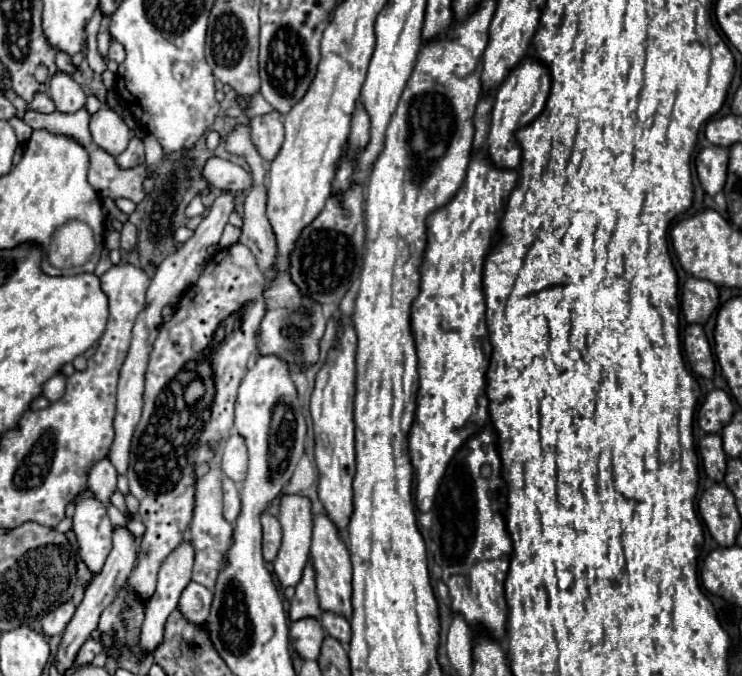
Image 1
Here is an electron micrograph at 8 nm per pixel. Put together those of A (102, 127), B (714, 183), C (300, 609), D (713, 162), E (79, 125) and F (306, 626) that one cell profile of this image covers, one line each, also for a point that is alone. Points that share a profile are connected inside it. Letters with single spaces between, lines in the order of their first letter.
A
B D
C
E
F

